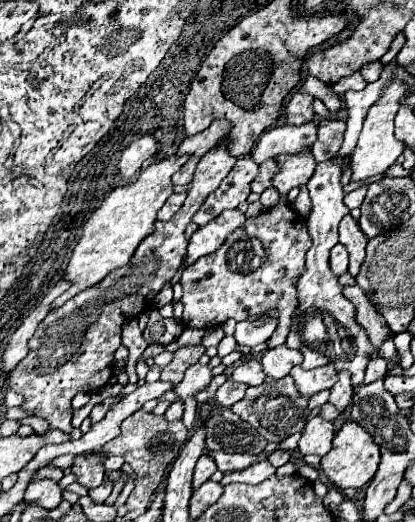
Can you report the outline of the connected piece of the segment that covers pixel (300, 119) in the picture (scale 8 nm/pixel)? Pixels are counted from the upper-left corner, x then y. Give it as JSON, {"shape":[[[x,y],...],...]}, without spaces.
{"shape":[[[295,93],[291,101],[285,105],[285,123],[289,125],[303,125],[315,119],[313,111],[313,95],[309,93]]]}

